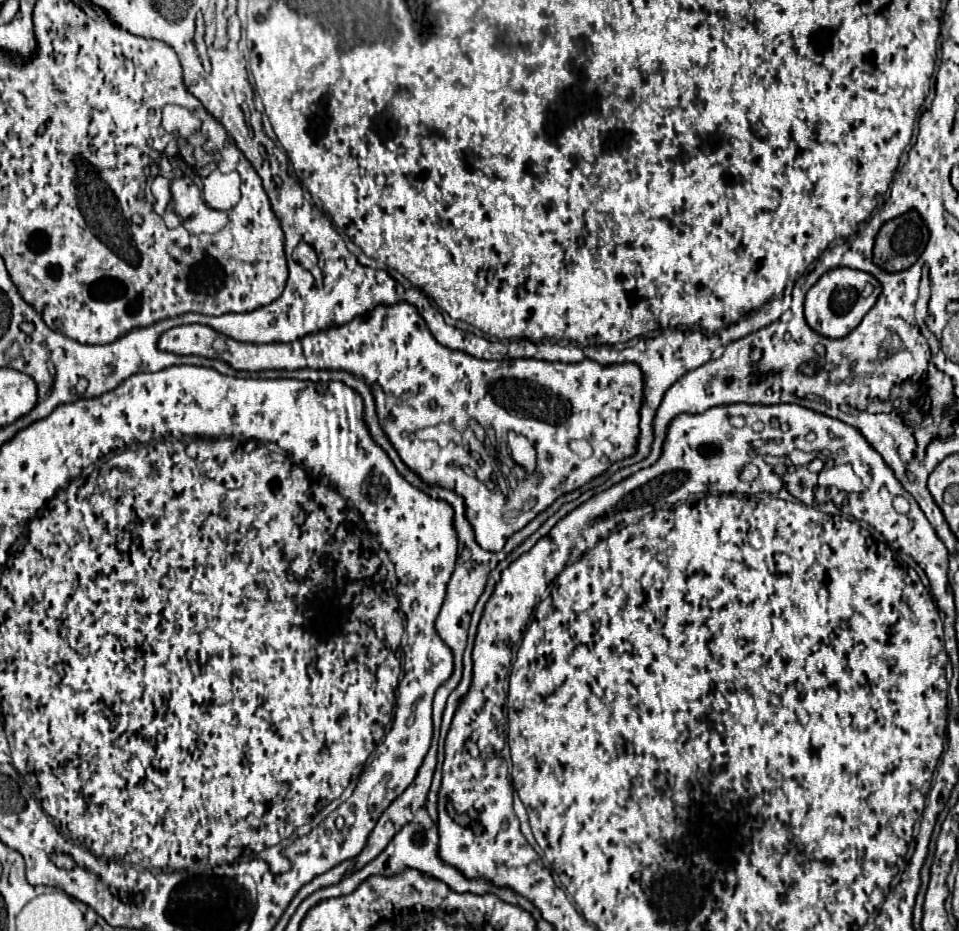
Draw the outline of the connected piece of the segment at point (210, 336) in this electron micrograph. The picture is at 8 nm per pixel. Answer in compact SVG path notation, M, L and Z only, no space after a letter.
M186 324L186 326L176 326L160 336L158 346L166 352L188 356L206 356L214 358L214 336L220 336L214 328L202 326L202 324Z

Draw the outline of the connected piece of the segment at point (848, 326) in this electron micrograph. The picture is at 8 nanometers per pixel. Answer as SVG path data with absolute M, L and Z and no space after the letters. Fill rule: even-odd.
M836 268L828 274L824 274L806 294L804 302L804 318L806 324L826 338L844 338L848 336L866 316L866 312L876 304L880 294L880 284L872 274L852 270L852 268ZM866 286L872 288L870 294L866 294Z

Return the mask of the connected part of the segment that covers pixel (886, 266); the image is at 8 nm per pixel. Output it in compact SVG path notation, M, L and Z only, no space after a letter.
M908 212L886 222L874 244L874 264L884 272L902 272L910 268L928 242L928 228L918 212Z

